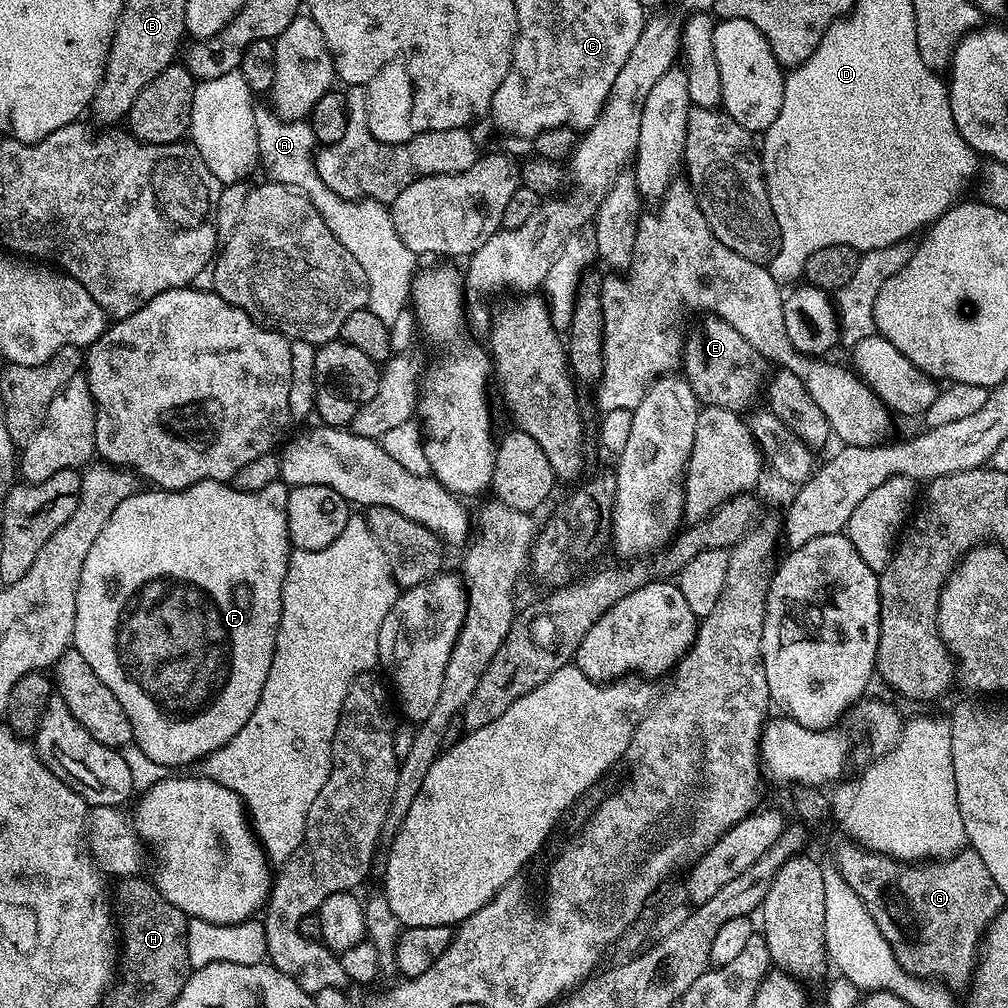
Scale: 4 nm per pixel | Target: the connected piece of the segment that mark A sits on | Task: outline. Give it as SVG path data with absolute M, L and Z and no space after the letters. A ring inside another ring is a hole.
M263 102L257 103L254 110L254 126L258 130L259 167L262 172L264 168L265 174L268 175L265 177L269 181L285 184L307 196L310 203L318 210L318 214L322 214L326 226L330 226L334 238L338 238L338 242L342 242L342 246L346 246L346 250L350 250L350 254L354 254L358 266L362 266L362 270L366 273L367 307L377 318L382 318L382 322L392 324L398 319L398 314L402 314L409 307L412 295L412 277L418 270L417 253L412 252L410 246L406 246L406 242L402 242L402 238L398 238L398 230L394 230L391 211L381 201L371 198L344 200L338 194L334 194L334 190L330 190L326 186L326 182L322 182L314 159L318 145L314 138L314 130L307 119L284 120L267 103L264 104Z

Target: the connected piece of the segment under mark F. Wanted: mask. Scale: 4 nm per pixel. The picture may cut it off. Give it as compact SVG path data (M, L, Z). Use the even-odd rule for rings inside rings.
M203 480L180 492L167 490L137 491L136 495L126 498L110 514L110 522L102 526L86 562L82 565L82 578L76 591L76 617L72 642L74 651L86 658L90 670L102 678L106 690L118 698L126 718L130 718L132 738L137 746L156 764L165 770L180 770L183 764L203 761L214 750L226 746L242 726L246 718L254 714L258 698L262 698L262 686L266 686L266 674L270 674L270 662L274 658L276 631L282 610L282 586L288 569L290 541L288 539L288 494L289 485L277 482L262 486L257 492L239 492L231 483L219 480Z

